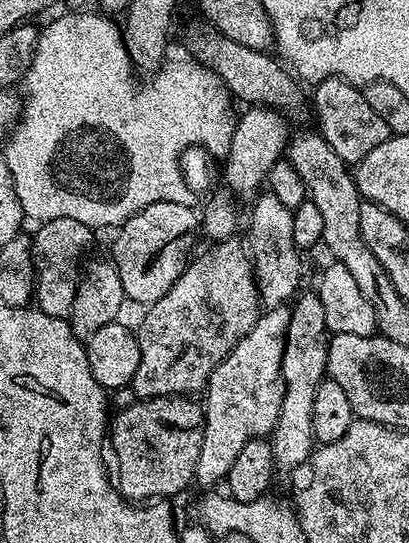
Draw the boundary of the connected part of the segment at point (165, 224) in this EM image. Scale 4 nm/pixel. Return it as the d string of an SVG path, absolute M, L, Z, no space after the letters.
M156 202L121 223L111 261L119 272L119 280L123 280L123 292L130 303L138 302L141 308L148 308L167 296L171 284L179 280L194 253L193 233L197 226L199 230L199 214L197 218L195 211L193 206Z

